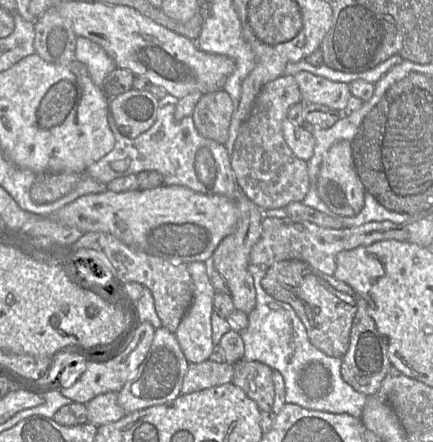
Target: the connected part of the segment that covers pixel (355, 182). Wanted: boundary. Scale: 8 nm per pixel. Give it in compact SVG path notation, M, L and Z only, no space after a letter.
M338 141L326 153L317 179L317 193L336 215L354 216L362 210L365 189L355 169L351 141Z

